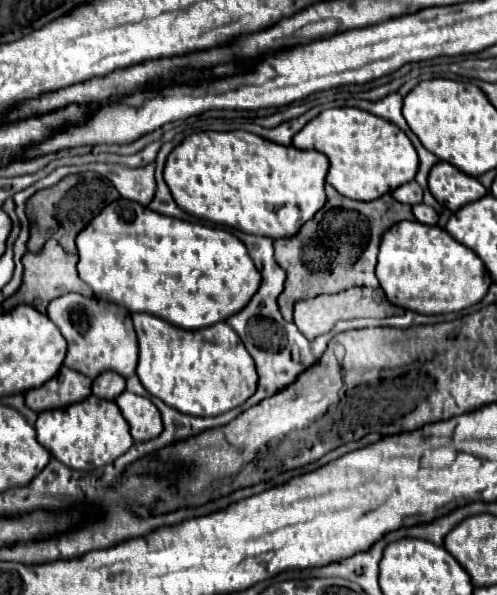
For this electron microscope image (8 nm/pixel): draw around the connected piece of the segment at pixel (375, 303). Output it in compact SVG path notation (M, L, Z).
M350 288L338 294L320 294L316 298L308 298L308 300L300 300L294 306L294 324L298 326L298 330L308 338L316 338L318 334L330 332L334 328L336 322L340 320L350 320L350 318L386 318L386 316L402 316L406 310L400 306L394 306L386 300L384 292L378 290L370 290L370 288Z

